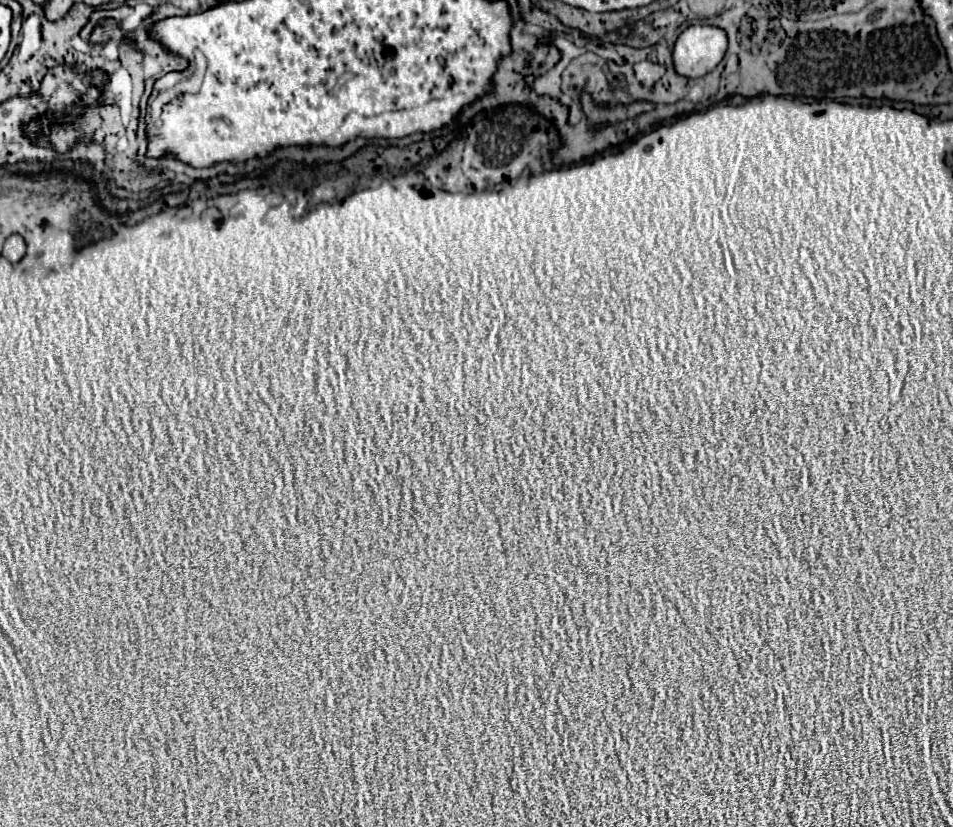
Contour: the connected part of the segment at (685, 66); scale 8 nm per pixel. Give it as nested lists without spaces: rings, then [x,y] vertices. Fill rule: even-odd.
[[[713,25],[687,27],[673,49],[675,71],[683,77],[703,77],[713,71],[727,51],[727,33]]]

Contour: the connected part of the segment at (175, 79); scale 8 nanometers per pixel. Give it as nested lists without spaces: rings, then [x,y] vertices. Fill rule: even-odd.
[[[167,73],[165,77],[157,79],[155,89],[153,89],[153,95],[151,95],[151,103],[153,103],[153,99],[155,99],[157,93],[163,93],[163,91],[171,91],[171,89],[175,89],[175,85],[183,81],[181,77],[185,77],[185,73]]]

